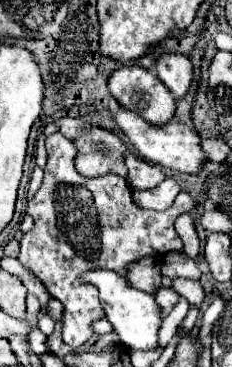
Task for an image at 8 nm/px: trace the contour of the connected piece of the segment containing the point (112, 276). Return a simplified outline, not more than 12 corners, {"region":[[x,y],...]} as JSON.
{"region":[[116,271],[82,275],[130,349],[154,349],[162,309]]}

